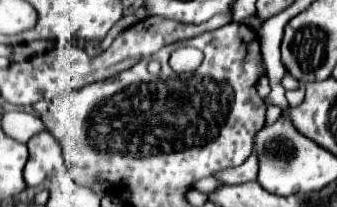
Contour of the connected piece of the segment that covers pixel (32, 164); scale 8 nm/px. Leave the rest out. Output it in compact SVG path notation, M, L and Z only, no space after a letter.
M40 132L28 140L30 158L24 168L24 180L28 186L40 186L52 170L62 166L62 144L50 134Z

